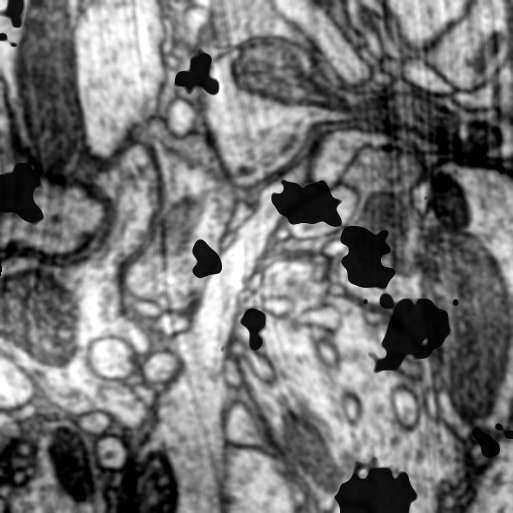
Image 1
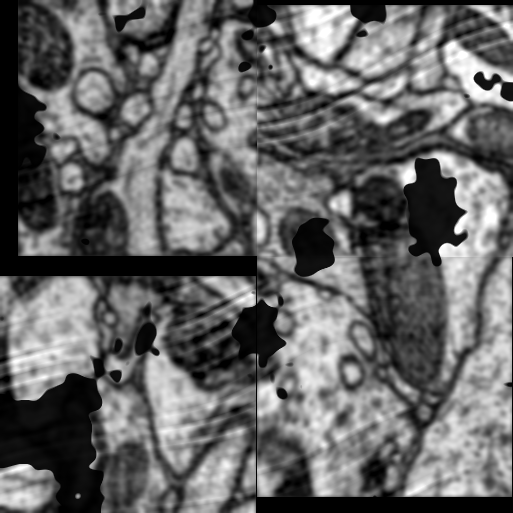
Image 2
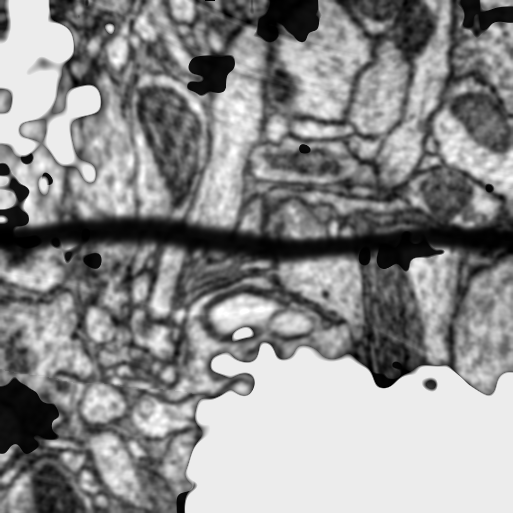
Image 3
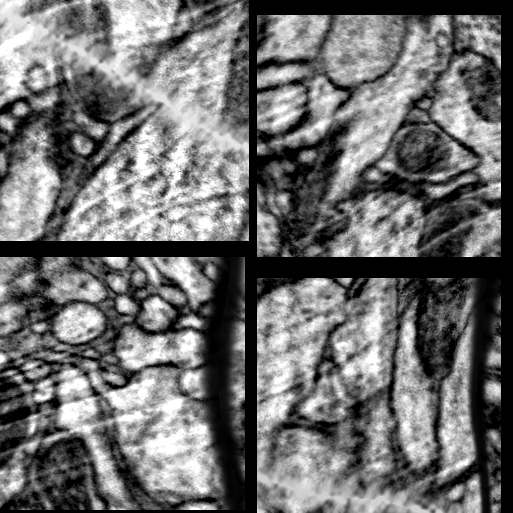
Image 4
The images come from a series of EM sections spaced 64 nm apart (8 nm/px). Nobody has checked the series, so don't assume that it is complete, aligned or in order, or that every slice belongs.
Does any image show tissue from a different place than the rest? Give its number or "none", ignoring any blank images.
none

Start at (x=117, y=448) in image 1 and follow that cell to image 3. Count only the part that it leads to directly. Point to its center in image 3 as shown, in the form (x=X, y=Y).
(x=89, y=483)

